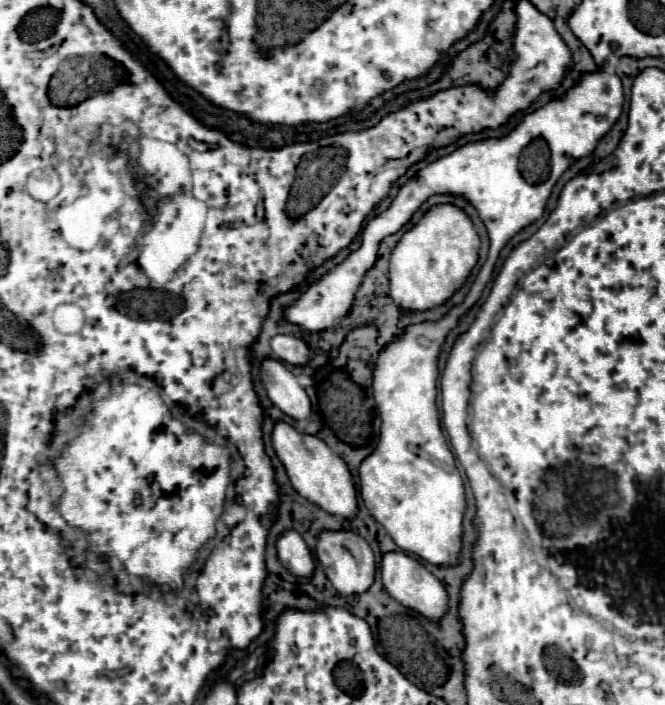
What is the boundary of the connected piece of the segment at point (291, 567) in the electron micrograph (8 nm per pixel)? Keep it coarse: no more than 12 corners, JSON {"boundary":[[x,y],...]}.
{"boundary":[[297,531],[277,541],[285,569],[295,577],[311,577],[315,561]]}

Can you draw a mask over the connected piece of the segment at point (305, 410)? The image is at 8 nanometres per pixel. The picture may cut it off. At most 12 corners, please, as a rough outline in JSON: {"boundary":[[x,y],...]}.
{"boundary":[[281,361],[261,365],[269,399],[291,419],[307,421],[311,401]]}

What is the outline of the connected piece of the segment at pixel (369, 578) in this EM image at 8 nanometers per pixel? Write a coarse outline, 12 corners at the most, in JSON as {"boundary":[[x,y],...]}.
{"boundary":[[325,531],[317,559],[349,597],[375,581],[375,555],[363,537]]}

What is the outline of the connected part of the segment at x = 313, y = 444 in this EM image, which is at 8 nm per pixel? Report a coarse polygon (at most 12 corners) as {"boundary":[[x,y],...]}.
{"boundary":[[277,423],[273,447],[301,497],[345,521],[359,513],[347,463]]}

